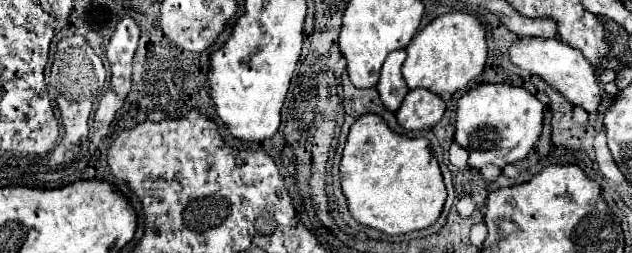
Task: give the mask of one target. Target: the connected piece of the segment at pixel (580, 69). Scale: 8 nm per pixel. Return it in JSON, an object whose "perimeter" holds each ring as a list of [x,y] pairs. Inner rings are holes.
{"perimeter":[[[522,39],[510,47],[510,61],[520,69],[540,75],[548,85],[560,91],[572,105],[582,107],[588,113],[598,113],[598,107],[602,103],[602,93],[596,81],[594,67],[582,55],[582,51],[568,47],[560,39]]]}

